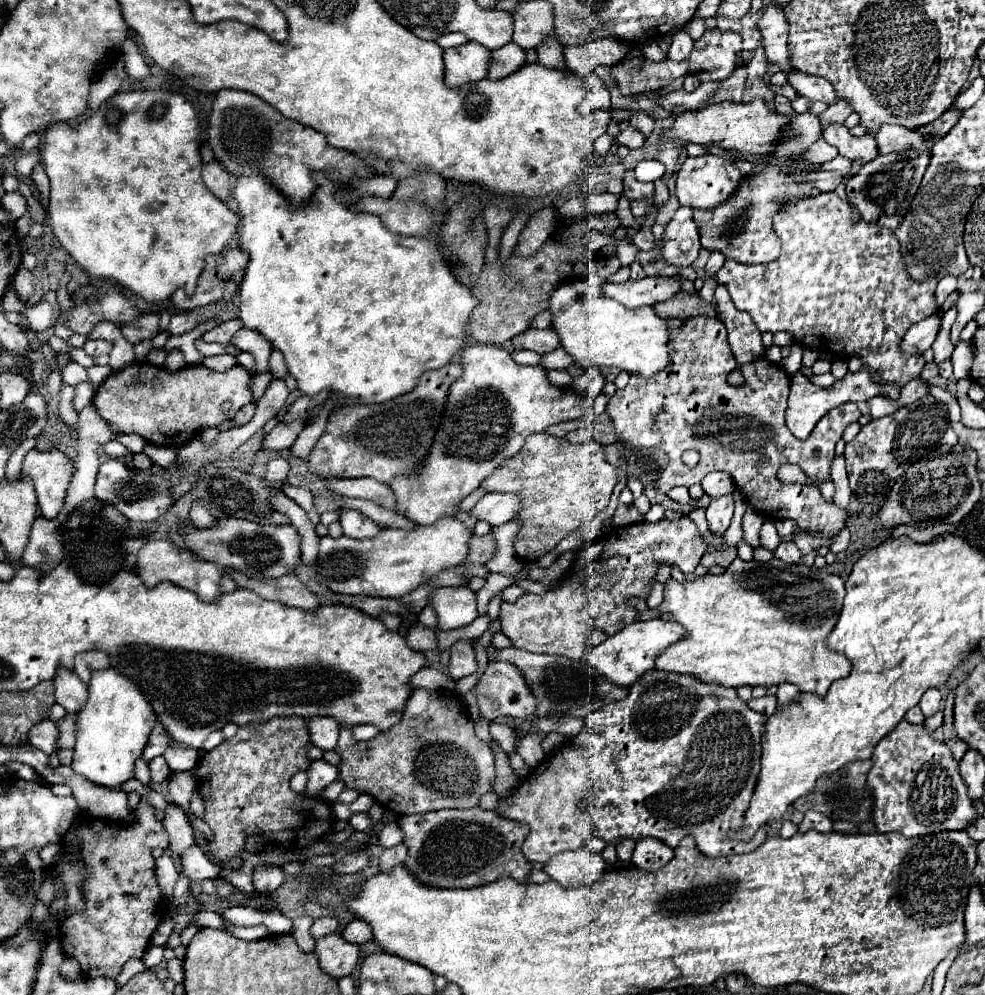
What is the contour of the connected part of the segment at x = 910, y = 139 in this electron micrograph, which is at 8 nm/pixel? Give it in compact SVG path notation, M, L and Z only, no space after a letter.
M884 124L880 128L878 134L874 134L878 140L878 148L880 154L888 154L888 152L900 152L900 148L912 148L912 144L916 144L916 148L924 148L924 140L920 140L920 136L916 136L916 130L908 130L908 128L900 128L900 126L892 126L892 124Z

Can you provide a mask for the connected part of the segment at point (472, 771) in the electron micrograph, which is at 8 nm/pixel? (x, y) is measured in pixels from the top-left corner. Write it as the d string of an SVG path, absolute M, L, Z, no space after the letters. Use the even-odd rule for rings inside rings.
M416 688L406 704L406 710L404 710L404 720L400 720L400 724L396 724L392 728L392 732L380 732L376 738L368 740L368 742L356 742L352 738L352 728L342 728L340 730L340 740L338 740L338 748L336 752L340 754L342 758L342 766L338 768L338 778L346 782L346 788L356 788L360 790L362 794L370 794L376 798L378 804L382 804L384 808L404 816L404 814L424 814L424 812L430 812L430 810L450 810L450 808L456 808L456 810L468 810L468 808L474 808L478 806L480 798L492 790L492 784L494 784L494 778L496 778L496 772L494 772L494 754L492 750L476 740L476 734L474 734L474 724L468 720L466 716L466 710L462 706L462 702L452 694L452 692L434 692L434 690L424 690L424 688Z

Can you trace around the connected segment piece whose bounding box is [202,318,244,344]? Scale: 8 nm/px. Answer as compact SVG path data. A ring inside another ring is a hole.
M234 318L234 320L222 322L220 326L216 326L216 328L210 330L210 332L204 332L204 334L202 334L202 340L204 340L204 342L230 344L230 340L234 338L234 334L236 334L240 328L244 328L244 324L242 324L238 318Z

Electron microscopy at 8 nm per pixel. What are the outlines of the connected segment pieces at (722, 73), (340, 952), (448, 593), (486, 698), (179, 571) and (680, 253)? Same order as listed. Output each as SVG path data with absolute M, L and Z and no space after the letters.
M708 30L694 40L688 56L688 74L700 82L722 82L742 64L742 38L732 30Z
M340 932L316 940L316 956L320 960L320 966L334 978L352 974L352 970L358 964L358 954L360 954L358 944L344 940Z
M468 586L462 588L436 588L428 596L428 604L438 616L440 630L454 630L470 624L476 612L476 596Z
M492 662L486 672L480 676L478 680L478 686L476 686L476 692L478 692L478 706L480 706L480 712L486 720L494 720L498 716L512 716L512 718L528 718L534 714L536 706L538 706L538 700L536 696L530 692L522 672L510 664L510 662Z
M154 540L154 542L148 542L140 548L138 552L138 564L136 564L136 572L140 576L140 580L146 584L146 586L156 586L158 582L162 580L168 580L168 582L174 582L176 586L182 586L182 588L188 588L190 592L194 592L202 602L216 602L220 598L220 578L222 578L222 572L218 570L216 564L212 562L204 562L204 560L198 560L196 554L188 552L186 548L178 548L174 546L172 542L168 540Z
M680 206L674 218L666 224L660 256L672 266L686 268L698 258L698 250L700 234L696 232L696 224L692 220L692 208Z

